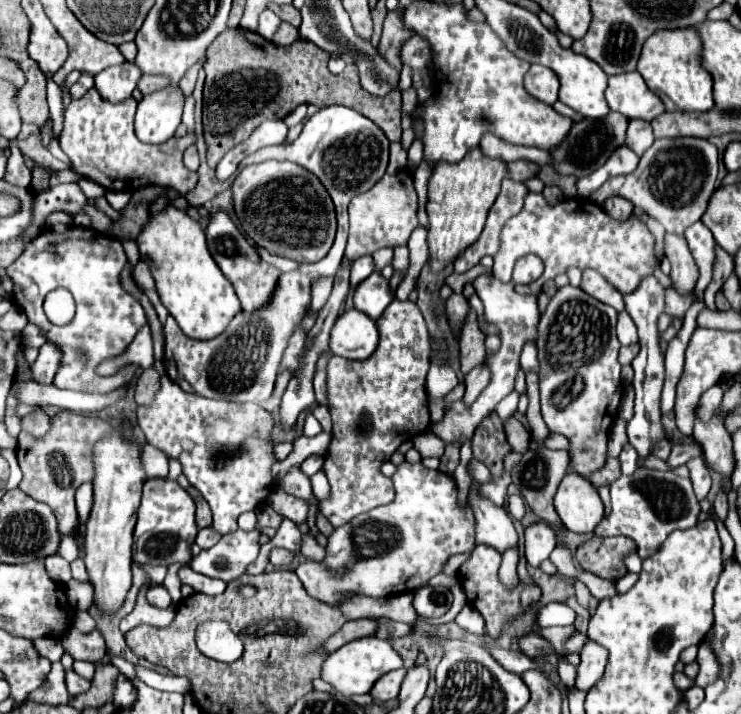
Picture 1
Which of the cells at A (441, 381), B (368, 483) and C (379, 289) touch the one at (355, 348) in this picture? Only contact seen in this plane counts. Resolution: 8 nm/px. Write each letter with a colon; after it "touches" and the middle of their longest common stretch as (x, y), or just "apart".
A: apart
B: touches (369, 355)
C: touches (364, 313)

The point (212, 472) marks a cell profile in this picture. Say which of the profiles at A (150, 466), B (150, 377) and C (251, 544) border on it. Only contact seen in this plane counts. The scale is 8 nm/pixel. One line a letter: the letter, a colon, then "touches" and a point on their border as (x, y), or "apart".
A: touches (158, 448)
B: touches (154, 396)
C: touches (230, 532)

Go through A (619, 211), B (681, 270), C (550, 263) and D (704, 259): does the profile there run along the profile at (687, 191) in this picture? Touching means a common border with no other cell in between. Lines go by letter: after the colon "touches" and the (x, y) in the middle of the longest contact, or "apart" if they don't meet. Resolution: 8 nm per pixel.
A: touches (621, 196)
B: touches (675, 233)
C: touches (594, 202)
D: touches (690, 225)

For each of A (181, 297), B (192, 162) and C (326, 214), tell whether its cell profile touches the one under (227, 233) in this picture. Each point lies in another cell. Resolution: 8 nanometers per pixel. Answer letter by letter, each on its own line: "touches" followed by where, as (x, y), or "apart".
A: touches (222, 271)
B: apart
C: touches (246, 237)

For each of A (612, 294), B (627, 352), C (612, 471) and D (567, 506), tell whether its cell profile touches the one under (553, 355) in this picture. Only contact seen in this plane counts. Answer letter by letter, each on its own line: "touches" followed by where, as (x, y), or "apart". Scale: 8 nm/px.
A: touches (598, 299)
B: touches (618, 358)
C: touches (598, 469)
D: touches (578, 473)

